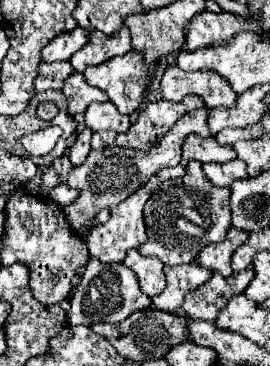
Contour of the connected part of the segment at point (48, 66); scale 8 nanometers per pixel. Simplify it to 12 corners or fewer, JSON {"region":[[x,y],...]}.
{"region":[[69,61],[39,65],[37,91],[61,89],[73,73]]}

